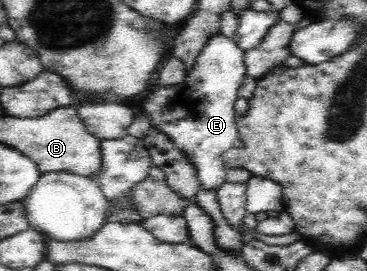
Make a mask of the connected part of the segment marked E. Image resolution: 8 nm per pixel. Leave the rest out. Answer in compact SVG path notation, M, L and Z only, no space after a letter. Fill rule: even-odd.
M219 30L207 40L183 84L163 86L142 102L142 112L149 117L151 127L165 133L175 148L188 156L198 173L201 190L219 190L225 184L223 154L240 144L235 101L248 76L244 57L245 51Z

